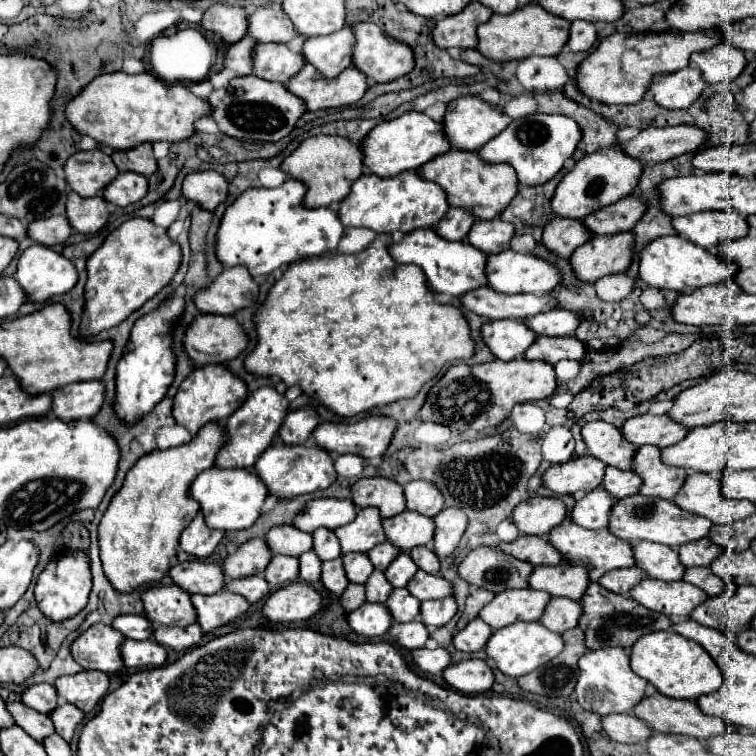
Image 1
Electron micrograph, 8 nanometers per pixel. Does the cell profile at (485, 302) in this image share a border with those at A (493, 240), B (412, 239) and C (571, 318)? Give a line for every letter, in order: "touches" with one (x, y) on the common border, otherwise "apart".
A: apart
B: touches (473, 289)
C: touches (540, 313)

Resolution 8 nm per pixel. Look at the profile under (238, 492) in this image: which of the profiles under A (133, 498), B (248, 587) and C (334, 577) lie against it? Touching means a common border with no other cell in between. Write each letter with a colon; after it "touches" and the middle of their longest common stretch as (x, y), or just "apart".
A: touches (193, 482)
B: apart
C: apart

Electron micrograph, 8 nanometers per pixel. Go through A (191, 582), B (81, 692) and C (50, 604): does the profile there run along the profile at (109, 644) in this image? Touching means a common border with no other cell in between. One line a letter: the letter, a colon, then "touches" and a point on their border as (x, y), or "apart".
A: apart
B: touches (96, 670)
C: apart

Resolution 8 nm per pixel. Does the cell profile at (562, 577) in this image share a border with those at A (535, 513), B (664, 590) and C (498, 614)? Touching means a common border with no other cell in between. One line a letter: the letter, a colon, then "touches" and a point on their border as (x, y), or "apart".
A: apart
B: apart
C: touches (540, 590)

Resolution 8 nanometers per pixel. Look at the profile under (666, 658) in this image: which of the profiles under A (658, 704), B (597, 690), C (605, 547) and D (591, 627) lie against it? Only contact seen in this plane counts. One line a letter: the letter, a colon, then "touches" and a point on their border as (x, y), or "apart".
A: touches (675, 698)
B: touches (633, 670)
C: apart
D: touches (648, 633)

